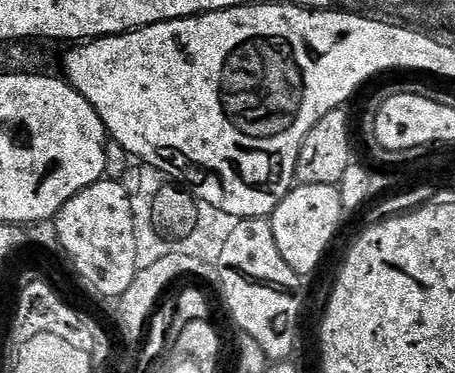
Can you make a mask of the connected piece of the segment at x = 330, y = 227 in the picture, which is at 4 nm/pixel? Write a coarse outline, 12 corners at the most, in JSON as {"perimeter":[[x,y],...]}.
{"perimeter":[[298,184],[268,219],[284,262],[309,277],[344,219],[340,190]]}

